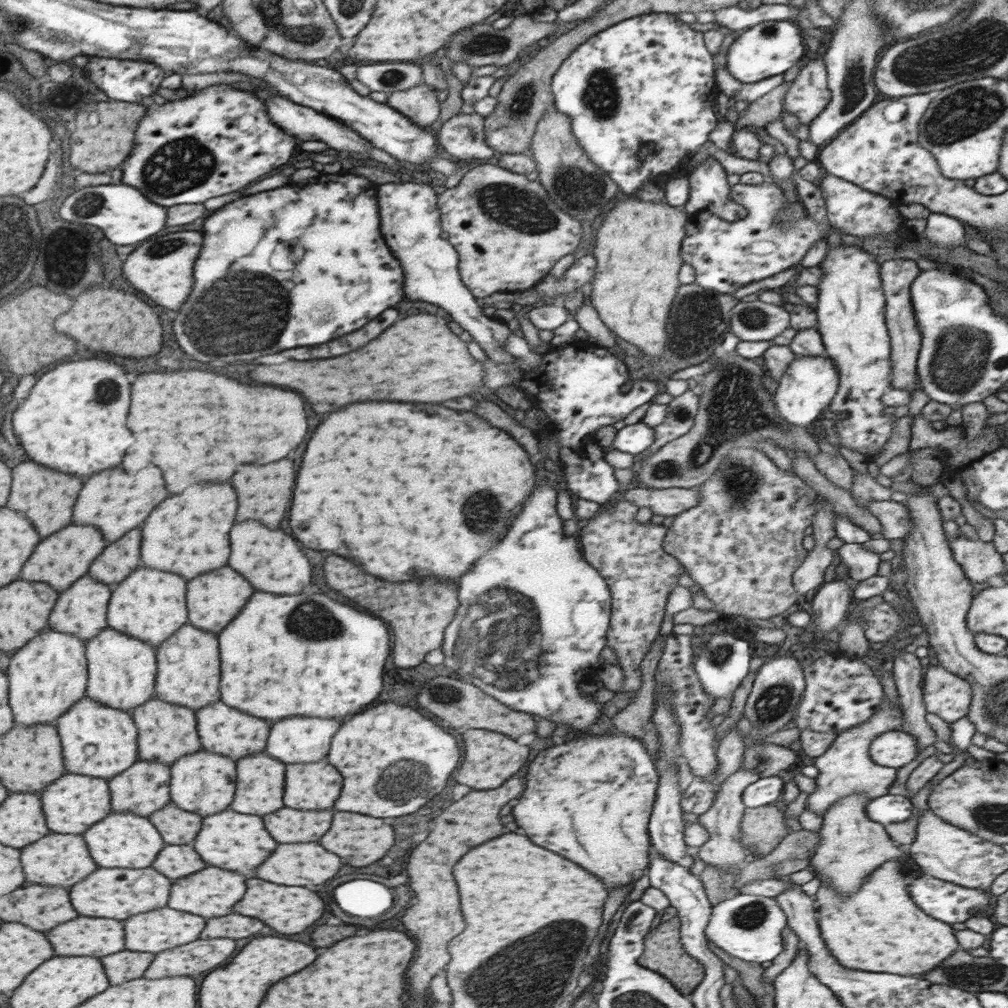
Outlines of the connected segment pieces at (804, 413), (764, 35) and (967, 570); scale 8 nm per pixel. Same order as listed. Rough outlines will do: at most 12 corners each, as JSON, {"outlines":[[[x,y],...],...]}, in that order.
{"outlines":[[[800,356],[779,378],[782,419],[807,428],[838,392],[828,356]],[[793,20],[766,21],[732,42],[726,70],[753,82],[804,54]],[[959,536],[954,560],[975,582],[1003,583],[1002,555],[993,542]]]}

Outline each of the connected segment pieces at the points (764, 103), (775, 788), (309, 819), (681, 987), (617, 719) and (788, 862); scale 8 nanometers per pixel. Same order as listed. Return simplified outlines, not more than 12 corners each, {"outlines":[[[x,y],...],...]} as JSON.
{"outlines":[[[790,83],[751,102],[735,126],[765,127],[780,118]],[[760,778],[743,790],[748,808],[779,803],[785,783]],[[279,808],[263,817],[280,844],[318,842],[334,812]],[[678,917],[644,938],[638,964],[665,976],[683,995],[705,966],[682,946]],[[668,635],[641,662],[642,688],[611,718],[616,731],[640,739],[657,690],[657,664]],[[788,833],[749,860],[734,891],[754,880],[787,878],[815,855],[820,833]]]}

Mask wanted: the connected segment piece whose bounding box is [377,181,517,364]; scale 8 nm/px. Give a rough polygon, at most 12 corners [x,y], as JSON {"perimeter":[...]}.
{"perimeter":[[379,185],[406,296],[436,304],[504,364],[510,325],[485,315],[440,237],[432,185]]}

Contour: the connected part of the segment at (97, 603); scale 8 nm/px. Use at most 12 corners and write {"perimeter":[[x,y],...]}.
{"perimeter":[[88,575],[59,594],[50,628],[85,643],[108,628],[110,585]]}

